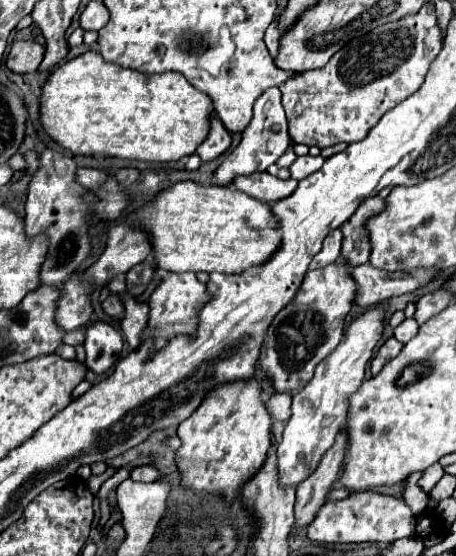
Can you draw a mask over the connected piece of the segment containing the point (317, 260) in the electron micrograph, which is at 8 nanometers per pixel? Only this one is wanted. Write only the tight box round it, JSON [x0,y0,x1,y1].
[309,228,343,270]

